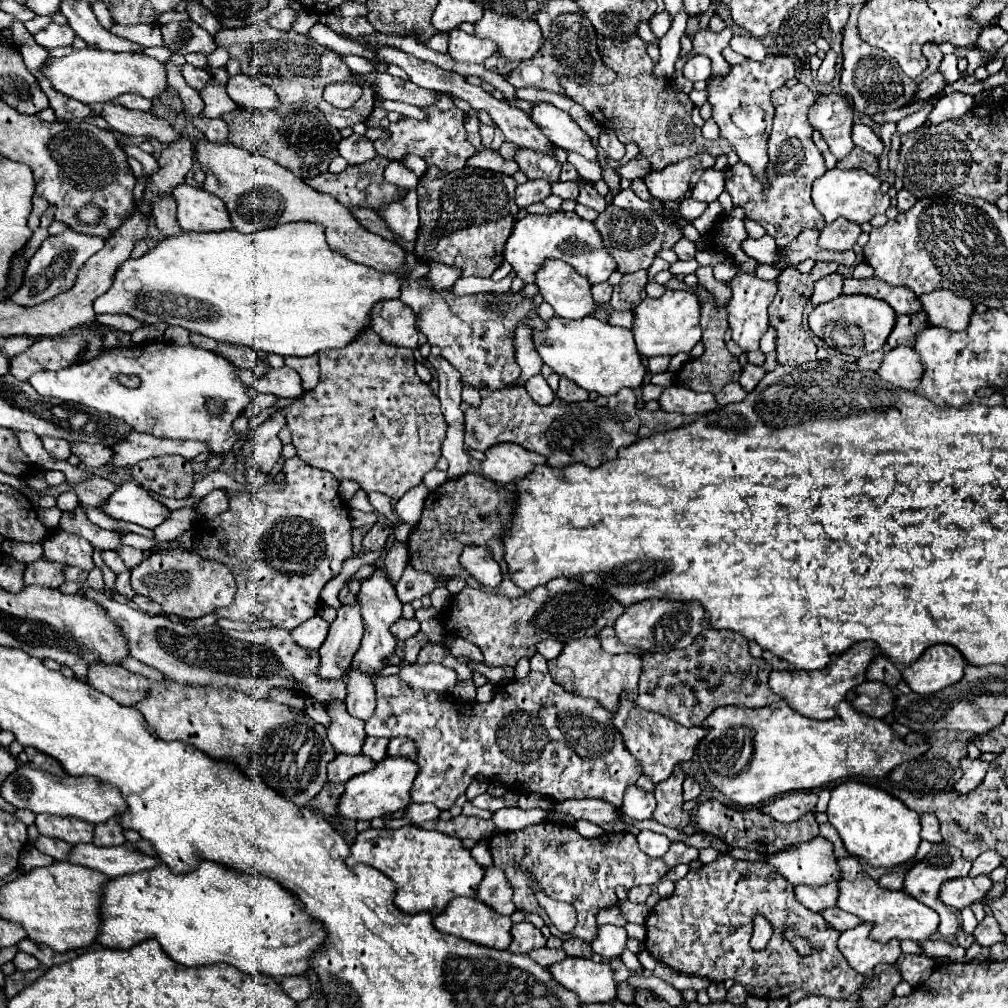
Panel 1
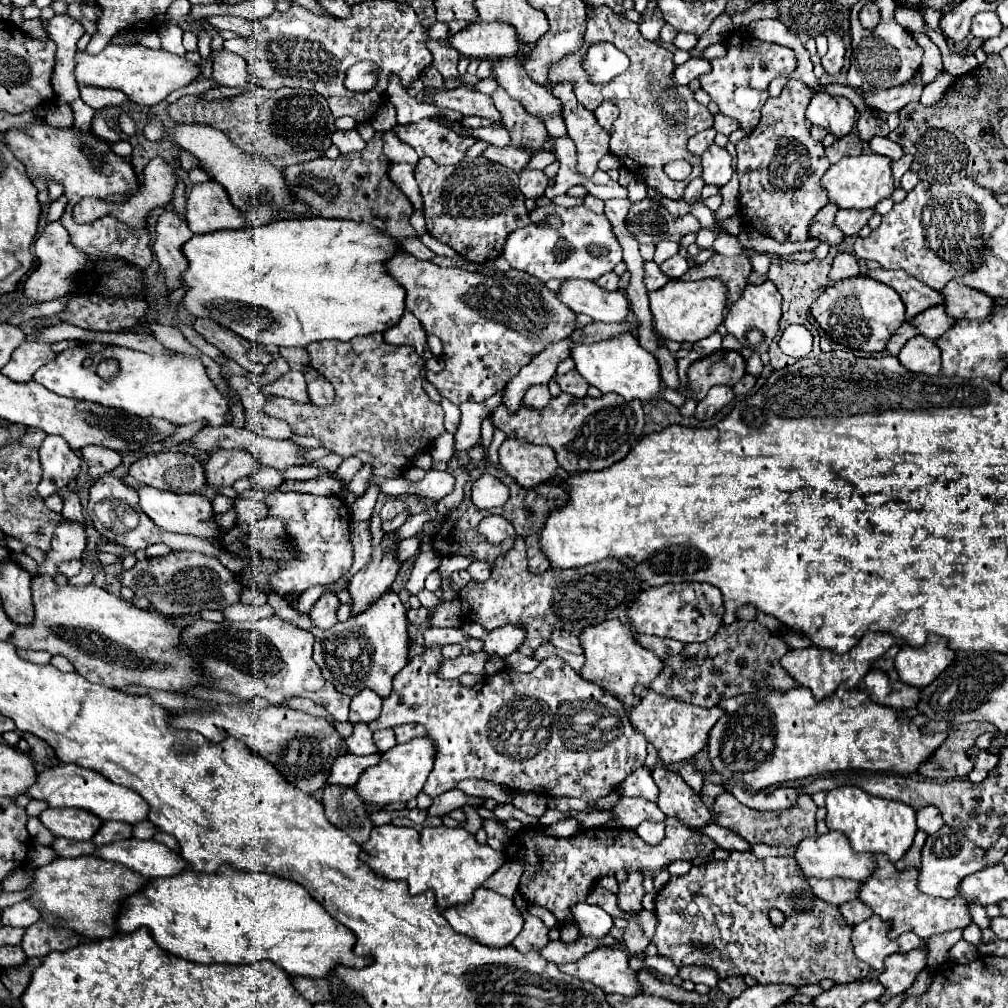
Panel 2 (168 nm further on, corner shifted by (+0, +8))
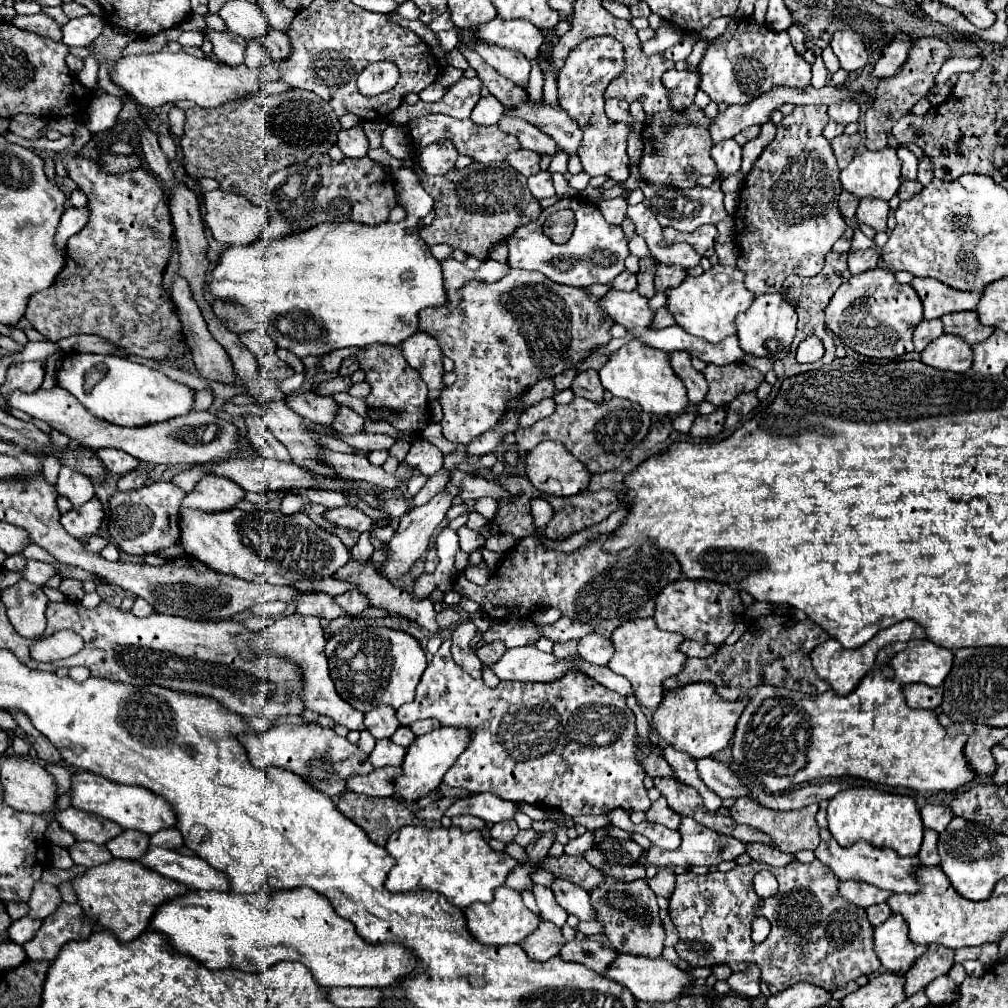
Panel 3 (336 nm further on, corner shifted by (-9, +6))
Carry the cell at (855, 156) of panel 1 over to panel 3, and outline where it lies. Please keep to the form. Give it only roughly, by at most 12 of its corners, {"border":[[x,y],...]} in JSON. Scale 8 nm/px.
{"border":[[839,135],[831,139],[839,169],[851,163],[859,135]]}

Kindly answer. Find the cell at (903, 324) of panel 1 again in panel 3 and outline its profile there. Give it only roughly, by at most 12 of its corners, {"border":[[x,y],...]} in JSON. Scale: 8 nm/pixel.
{"border":[[975,311],[941,317],[945,331],[981,343],[995,327],[979,323]]}

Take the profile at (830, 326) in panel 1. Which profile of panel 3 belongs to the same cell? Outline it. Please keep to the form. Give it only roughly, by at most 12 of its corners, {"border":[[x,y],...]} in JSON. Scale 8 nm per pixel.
{"border":[[875,267],[841,285],[825,315],[853,351],[915,349],[923,305]]}

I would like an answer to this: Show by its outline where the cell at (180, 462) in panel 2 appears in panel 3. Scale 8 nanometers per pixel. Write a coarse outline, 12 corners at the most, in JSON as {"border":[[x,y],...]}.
{"border":[[135,469],[117,481],[119,491],[133,491],[147,485],[149,473]]}

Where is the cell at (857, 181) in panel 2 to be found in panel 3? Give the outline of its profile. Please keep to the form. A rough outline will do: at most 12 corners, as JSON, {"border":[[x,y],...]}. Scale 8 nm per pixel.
{"border":[[893,147],[863,151],[841,171],[849,193],[889,201],[899,191]]}

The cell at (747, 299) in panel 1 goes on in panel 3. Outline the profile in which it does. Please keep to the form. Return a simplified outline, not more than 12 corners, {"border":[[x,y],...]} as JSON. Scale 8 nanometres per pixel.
{"border":[[779,293],[755,297],[735,317],[739,347],[773,361],[787,357],[797,313]]}

